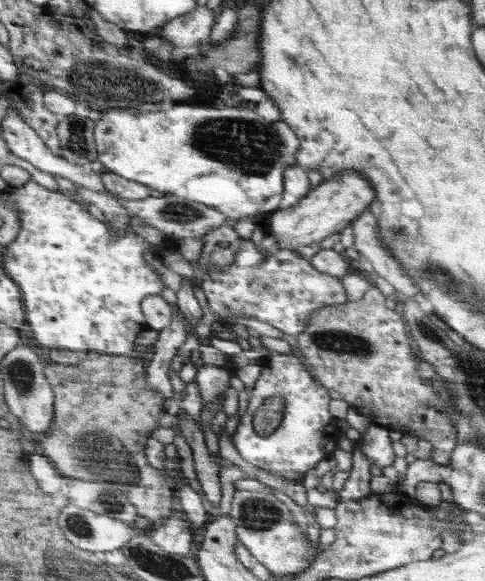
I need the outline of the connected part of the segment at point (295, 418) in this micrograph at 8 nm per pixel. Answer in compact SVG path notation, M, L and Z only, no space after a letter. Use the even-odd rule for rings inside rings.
M273 353L264 361L250 397L245 415L239 420L237 431L231 439L243 460L251 462L257 468L263 468L273 476L288 479L302 477L314 467L314 464L327 456L333 456L335 446L342 438L343 432L339 432L329 414L331 396L327 392L327 387L315 384L315 380L309 376L309 372L303 368L297 357ZM281 360L285 360L285 372L281 372ZM273 362L277 362L279 370L273 368ZM273 395L281 396L285 400L283 418L273 434L261 436L253 428L253 419L265 399Z

